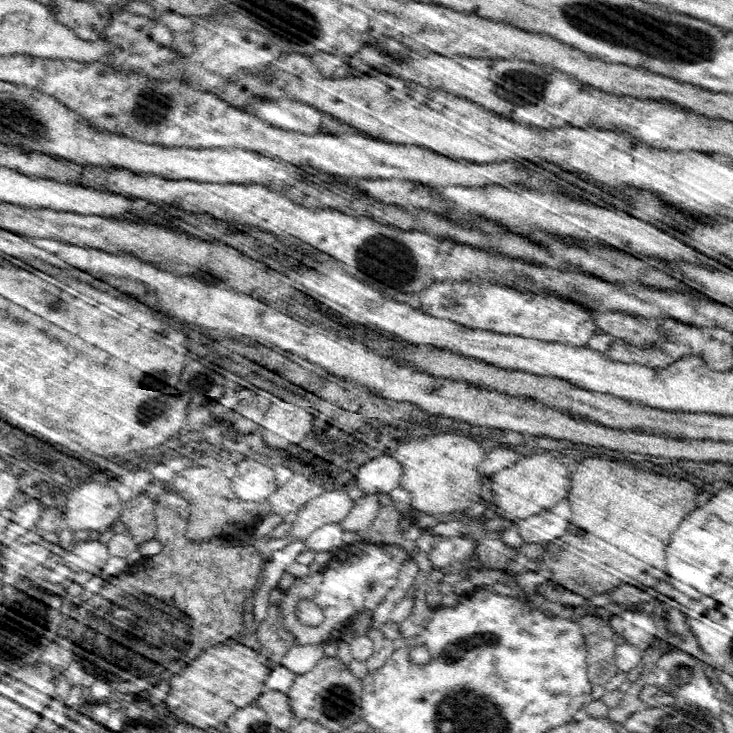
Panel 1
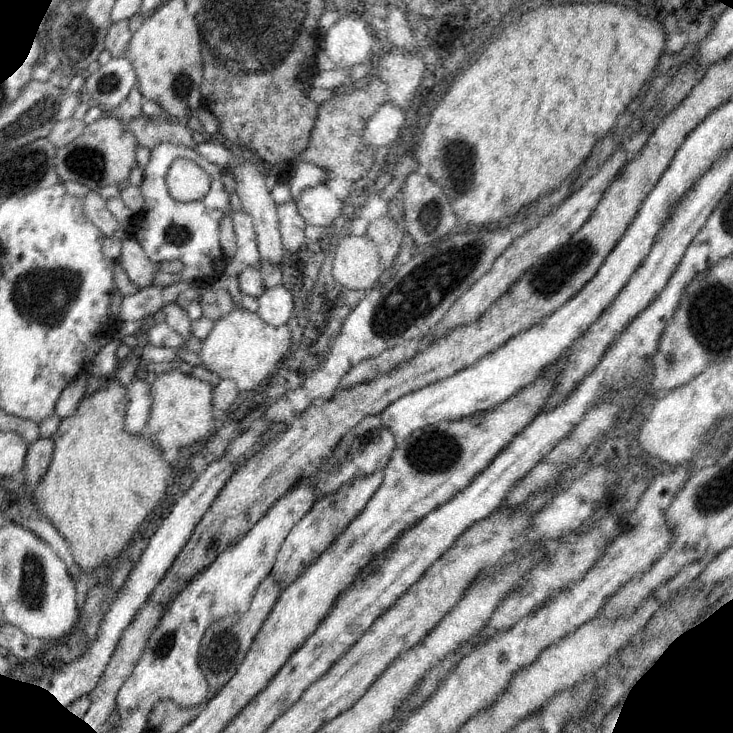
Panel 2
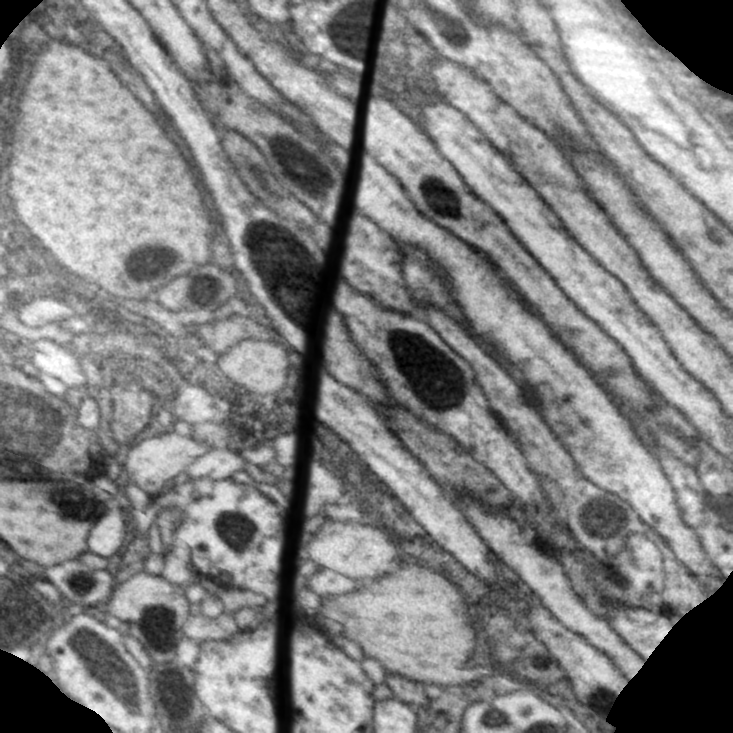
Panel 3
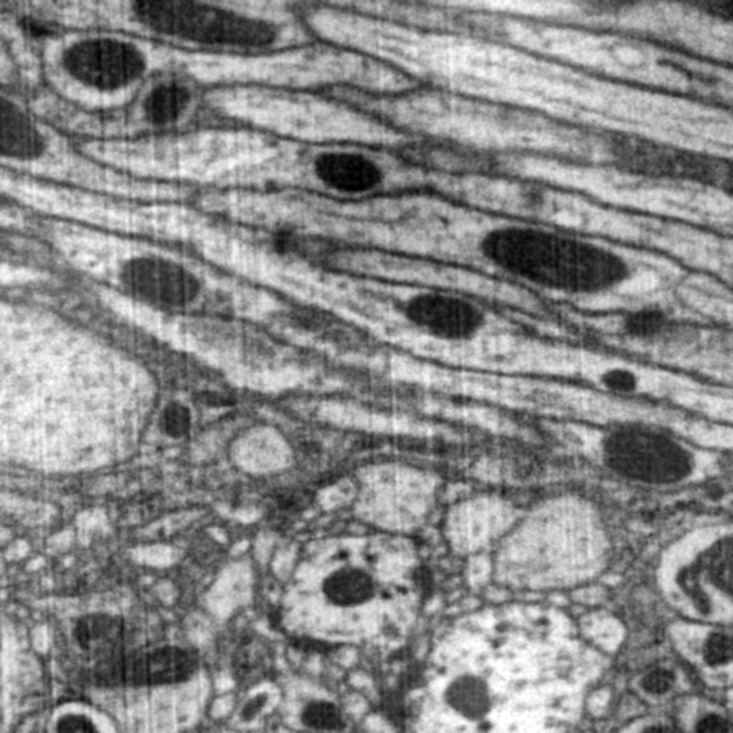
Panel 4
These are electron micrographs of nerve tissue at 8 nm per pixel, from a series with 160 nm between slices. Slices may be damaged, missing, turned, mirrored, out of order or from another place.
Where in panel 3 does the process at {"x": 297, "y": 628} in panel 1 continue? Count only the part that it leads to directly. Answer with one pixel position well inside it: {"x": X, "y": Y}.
{"x": 231, "y": 531}

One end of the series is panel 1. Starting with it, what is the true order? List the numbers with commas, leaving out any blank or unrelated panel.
1, 2, 3, 4

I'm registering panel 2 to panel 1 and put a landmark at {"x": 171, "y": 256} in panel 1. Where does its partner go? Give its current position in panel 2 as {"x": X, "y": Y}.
{"x": 563, "y": 266}

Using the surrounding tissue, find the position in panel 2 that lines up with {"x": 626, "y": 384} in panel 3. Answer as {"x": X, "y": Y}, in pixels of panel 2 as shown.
{"x": 366, "y": 642}

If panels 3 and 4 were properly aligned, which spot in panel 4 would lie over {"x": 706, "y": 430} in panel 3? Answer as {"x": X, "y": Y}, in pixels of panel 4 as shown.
{"x": 694, "y": 208}

